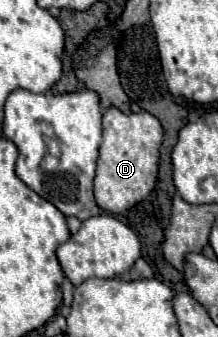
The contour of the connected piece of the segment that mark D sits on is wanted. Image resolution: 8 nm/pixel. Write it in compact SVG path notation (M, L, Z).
M110 107L102 115L104 139L100 145L98 169L94 177L94 197L102 211L106 213L124 213L132 205L144 201L156 185L160 143L162 143L162 125L160 121L142 111L142 113L122 113L116 107Z

